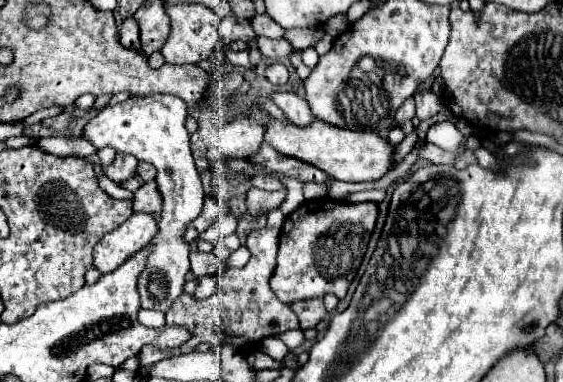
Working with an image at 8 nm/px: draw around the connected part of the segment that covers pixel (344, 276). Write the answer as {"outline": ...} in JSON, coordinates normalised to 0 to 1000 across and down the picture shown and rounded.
{"outline":[[[570,518],[535,534],[510,565],[499,597],[492,702],[481,728],[481,759],[488,764],[488,775],[506,796],[549,780],[574,780],[581,764],[609,780],[648,670],[666,576],[670,534],[663,529],[609,534]]]}

